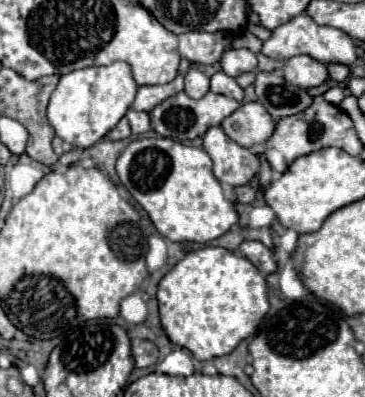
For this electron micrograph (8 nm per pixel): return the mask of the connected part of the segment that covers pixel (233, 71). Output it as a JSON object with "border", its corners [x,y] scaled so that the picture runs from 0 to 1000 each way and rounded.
{"border":[[[633,121],[605,141],[605,176],[627,191],[655,191],[666,181],[693,181],[704,171],[704,146],[677,121]]]}

